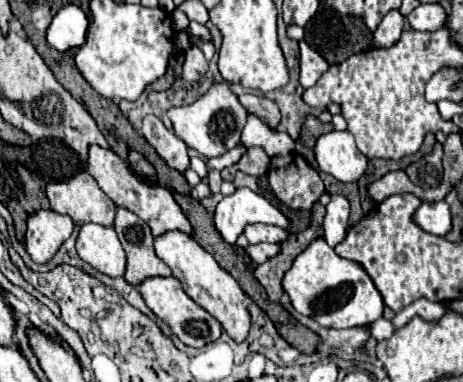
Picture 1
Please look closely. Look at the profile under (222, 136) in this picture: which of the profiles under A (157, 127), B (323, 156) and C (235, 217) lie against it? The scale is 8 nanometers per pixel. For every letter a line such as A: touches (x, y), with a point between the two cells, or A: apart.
A: touches (180, 139)
B: apart
C: apart

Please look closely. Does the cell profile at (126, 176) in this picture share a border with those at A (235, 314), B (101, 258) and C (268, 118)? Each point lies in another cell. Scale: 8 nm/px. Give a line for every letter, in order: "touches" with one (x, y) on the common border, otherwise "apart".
A: touches (175, 230)
B: apart
C: apart

